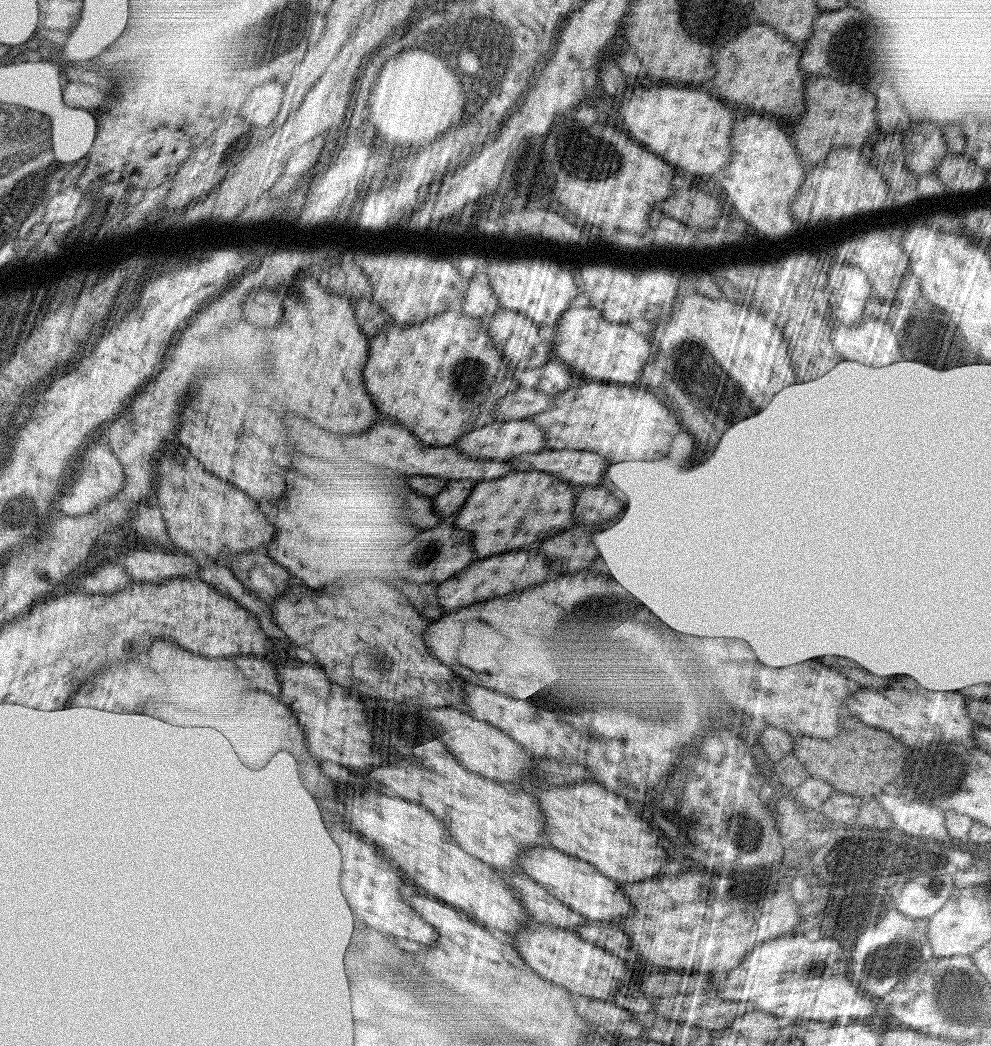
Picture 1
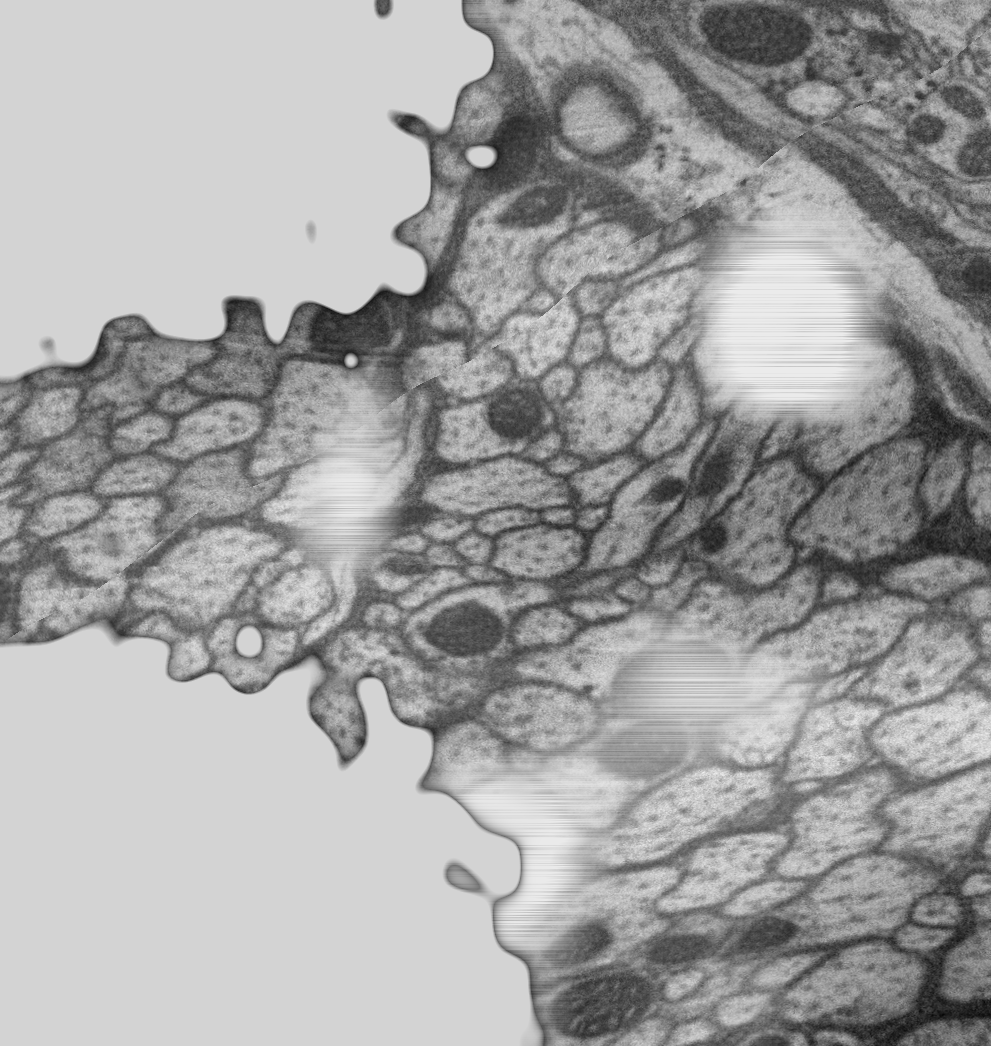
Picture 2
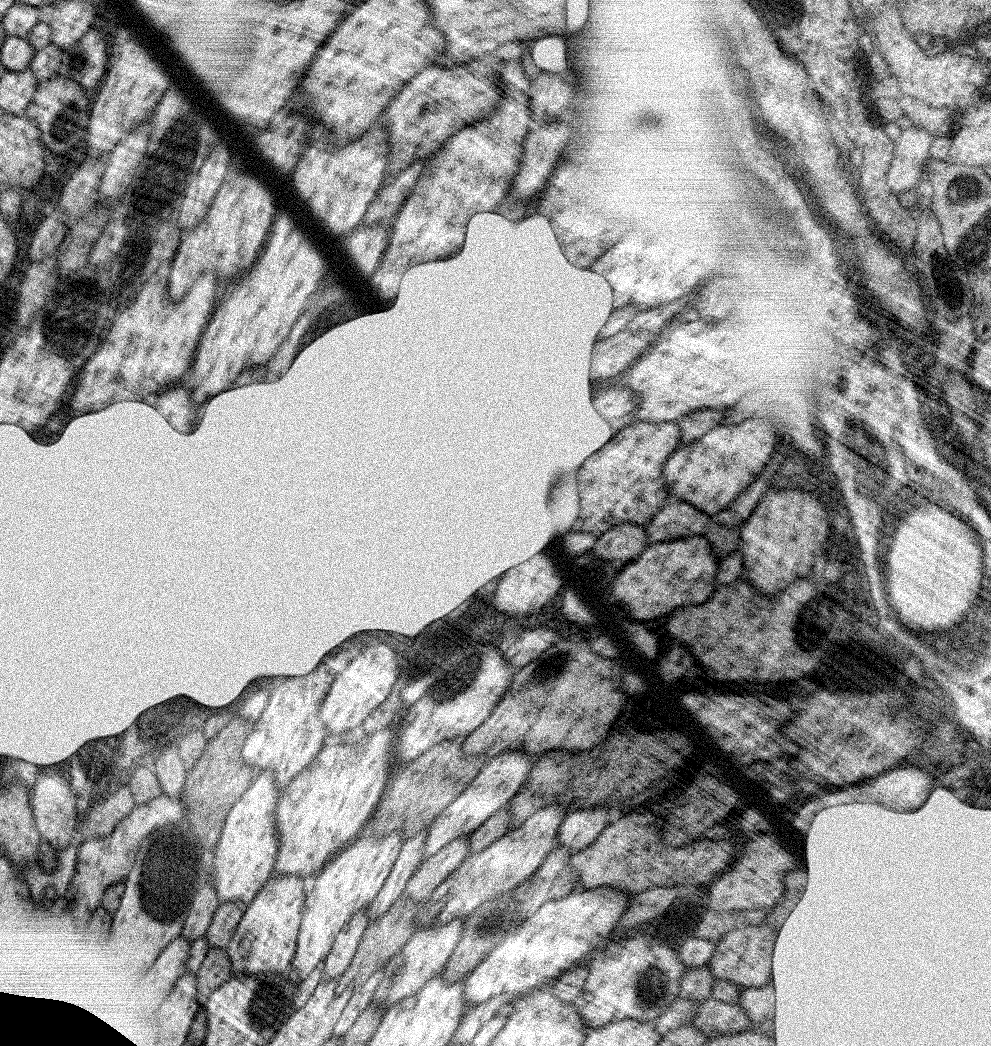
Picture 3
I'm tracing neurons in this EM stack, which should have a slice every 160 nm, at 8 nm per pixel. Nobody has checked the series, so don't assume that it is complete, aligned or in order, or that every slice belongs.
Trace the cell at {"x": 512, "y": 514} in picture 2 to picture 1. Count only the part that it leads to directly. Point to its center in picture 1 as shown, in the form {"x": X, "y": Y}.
{"x": 583, "y": 469}

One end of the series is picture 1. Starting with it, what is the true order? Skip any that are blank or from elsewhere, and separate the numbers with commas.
1, 3, 2

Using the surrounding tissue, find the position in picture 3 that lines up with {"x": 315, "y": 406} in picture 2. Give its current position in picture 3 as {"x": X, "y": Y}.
{"x": 579, "y": 694}

